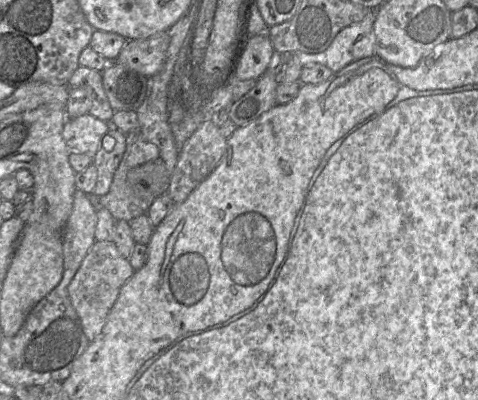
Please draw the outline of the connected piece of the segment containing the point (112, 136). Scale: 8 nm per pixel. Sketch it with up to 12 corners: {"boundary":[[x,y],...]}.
{"boundary":[[115,127],[93,156],[96,197],[108,193],[126,151],[127,134]]}

